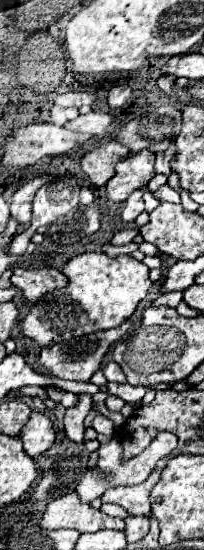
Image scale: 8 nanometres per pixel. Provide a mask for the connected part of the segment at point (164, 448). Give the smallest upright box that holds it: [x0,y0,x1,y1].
[76,432,176,502]

